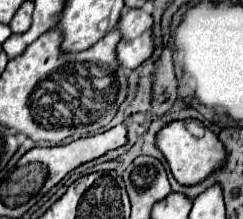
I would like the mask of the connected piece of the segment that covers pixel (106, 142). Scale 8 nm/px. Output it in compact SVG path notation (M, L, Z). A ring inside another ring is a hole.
M118 124L108 132L94 134L88 138L74 140L66 146L52 146L52 148L32 148L26 152L18 164L30 164L40 162L48 168L48 180L44 184L44 190L58 184L66 174L70 174L80 164L86 164L90 160L96 160L104 156L110 150L116 150L128 142L126 138L126 124Z

